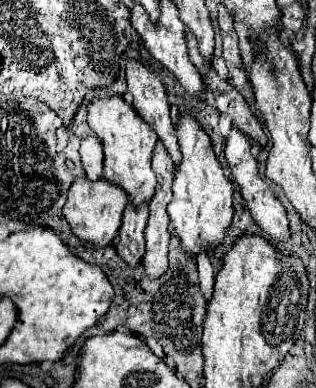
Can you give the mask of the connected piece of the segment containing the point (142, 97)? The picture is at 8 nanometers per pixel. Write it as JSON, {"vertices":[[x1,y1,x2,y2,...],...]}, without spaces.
{"vertices":[[128,59,126,79,128,79,128,91,132,95,134,109,158,133,160,141,166,145,168,153,172,155,176,167,180,159,180,151,178,151,178,139,172,127,170,103,162,79,154,71,148,71,148,67,142,65,138,59]]}

